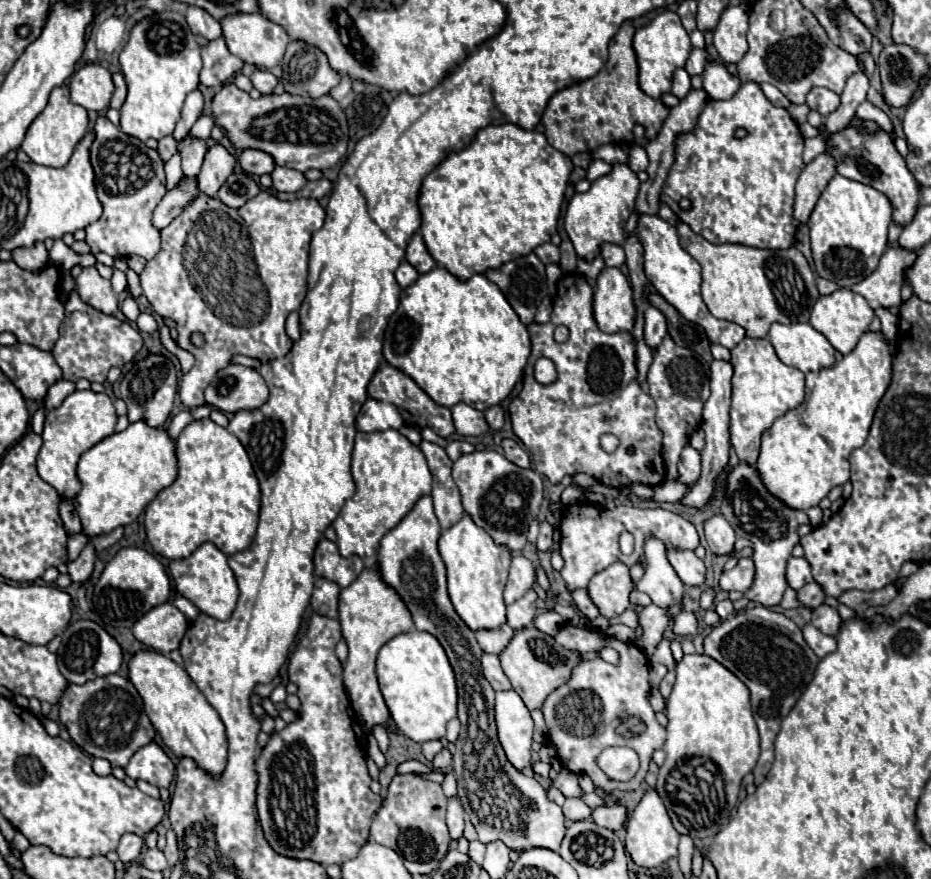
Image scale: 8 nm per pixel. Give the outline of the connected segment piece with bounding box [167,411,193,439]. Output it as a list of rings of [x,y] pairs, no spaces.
[[[181,411],[172,417],[168,426],[167,432],[169,436],[174,439],[179,436],[182,430],[193,421],[192,415],[189,411]]]

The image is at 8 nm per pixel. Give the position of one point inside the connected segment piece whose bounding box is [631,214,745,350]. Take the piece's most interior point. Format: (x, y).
(676, 276)

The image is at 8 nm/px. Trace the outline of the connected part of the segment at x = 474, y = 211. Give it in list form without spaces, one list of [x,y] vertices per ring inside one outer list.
[[[513,124],[487,126],[479,130],[469,146],[449,152],[447,158],[423,180],[417,206],[421,212],[421,236],[429,254],[459,280],[469,280],[475,274],[497,270],[505,262],[531,254],[539,244],[549,242],[557,230],[571,170],[571,158],[555,150],[539,132],[521,130]]]

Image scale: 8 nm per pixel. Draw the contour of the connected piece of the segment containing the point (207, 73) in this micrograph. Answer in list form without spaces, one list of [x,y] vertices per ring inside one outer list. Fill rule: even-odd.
[[[223,38],[207,42],[201,48],[201,56],[203,56],[203,70],[201,70],[203,86],[221,86],[243,68],[243,60],[227,50]]]

